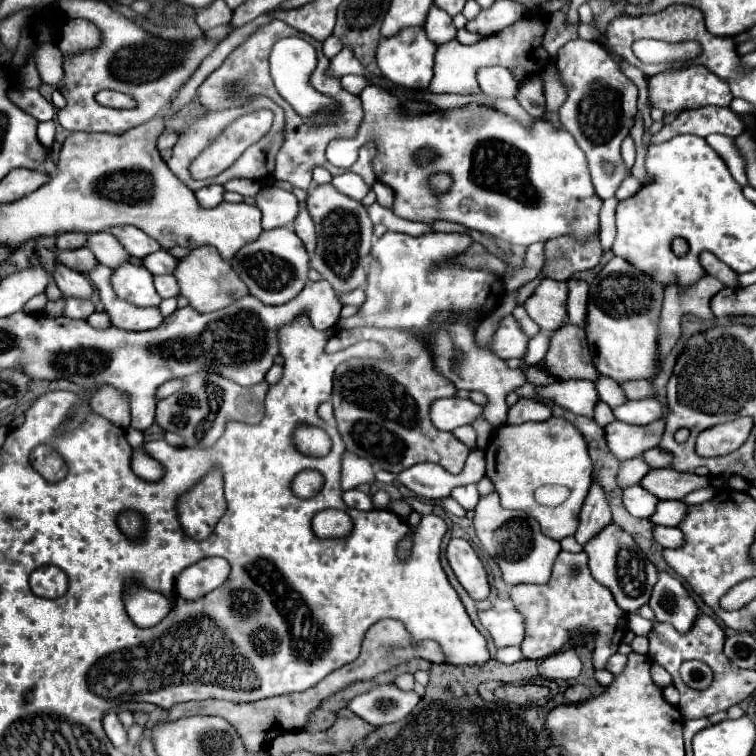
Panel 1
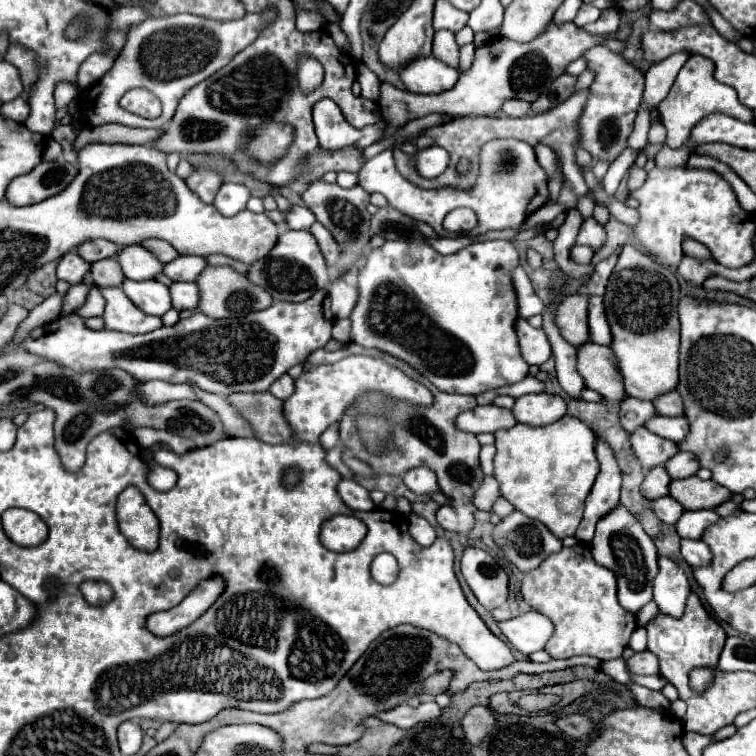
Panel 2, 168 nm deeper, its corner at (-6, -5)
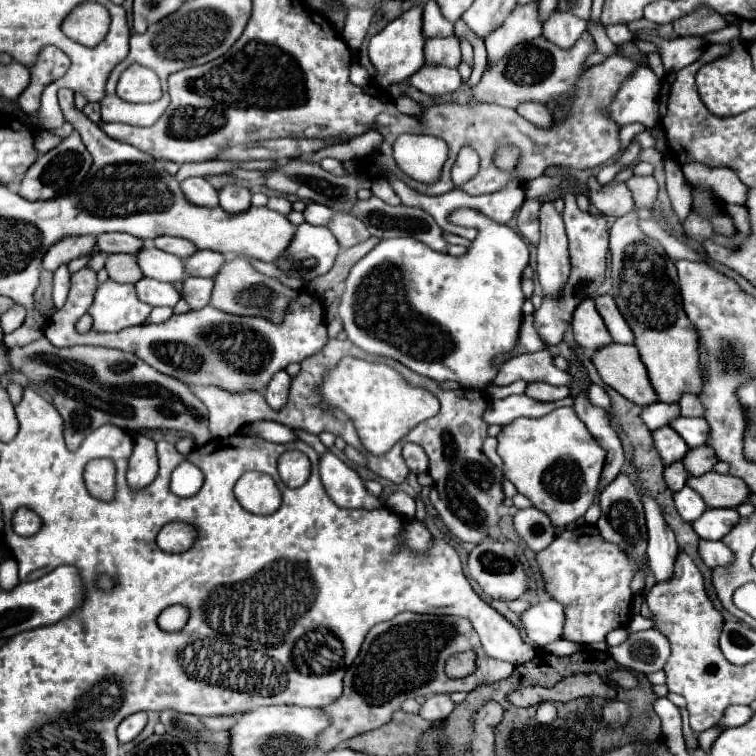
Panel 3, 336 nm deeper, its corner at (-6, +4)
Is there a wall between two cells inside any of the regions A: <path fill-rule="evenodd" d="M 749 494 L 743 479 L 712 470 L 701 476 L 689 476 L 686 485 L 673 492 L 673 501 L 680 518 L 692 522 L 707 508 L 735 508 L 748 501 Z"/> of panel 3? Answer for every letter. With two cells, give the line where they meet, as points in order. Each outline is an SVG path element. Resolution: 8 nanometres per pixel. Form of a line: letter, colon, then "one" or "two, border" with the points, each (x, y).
A: two, border (686, 484), (699, 495), (707, 507)

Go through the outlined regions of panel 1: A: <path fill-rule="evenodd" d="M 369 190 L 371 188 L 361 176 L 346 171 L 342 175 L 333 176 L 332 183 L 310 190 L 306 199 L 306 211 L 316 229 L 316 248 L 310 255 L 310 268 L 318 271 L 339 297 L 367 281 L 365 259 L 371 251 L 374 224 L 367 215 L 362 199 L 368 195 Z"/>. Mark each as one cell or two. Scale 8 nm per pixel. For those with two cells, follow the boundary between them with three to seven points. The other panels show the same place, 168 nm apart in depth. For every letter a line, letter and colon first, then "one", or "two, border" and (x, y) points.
A: two, border (332, 183), (344, 194), (361, 202)

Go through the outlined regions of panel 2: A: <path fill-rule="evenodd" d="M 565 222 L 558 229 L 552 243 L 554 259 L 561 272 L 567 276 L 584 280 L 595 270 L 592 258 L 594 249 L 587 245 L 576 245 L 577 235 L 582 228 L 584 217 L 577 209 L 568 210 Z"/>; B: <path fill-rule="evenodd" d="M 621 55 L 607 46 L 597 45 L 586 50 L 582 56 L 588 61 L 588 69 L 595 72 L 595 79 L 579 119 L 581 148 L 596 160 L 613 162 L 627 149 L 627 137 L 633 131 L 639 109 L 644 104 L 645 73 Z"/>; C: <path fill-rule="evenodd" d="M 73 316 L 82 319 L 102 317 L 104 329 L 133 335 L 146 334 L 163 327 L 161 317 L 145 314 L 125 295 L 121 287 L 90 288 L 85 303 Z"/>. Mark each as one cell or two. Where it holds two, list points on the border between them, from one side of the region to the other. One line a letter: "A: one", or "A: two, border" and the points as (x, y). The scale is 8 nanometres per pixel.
A: two, border (576, 245), (570, 251), (570, 256), (580, 263), (590, 263)
B: one
C: two, border (100, 288), (101, 298), (105, 302), (103, 304), (102, 316)

